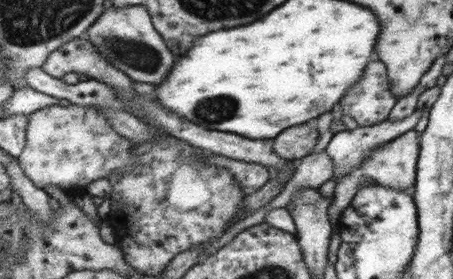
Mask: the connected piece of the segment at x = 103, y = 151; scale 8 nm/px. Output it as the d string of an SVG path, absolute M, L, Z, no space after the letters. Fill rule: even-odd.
M52 105L33 112L28 116L26 138L26 148L17 161L23 173L40 189L53 184L61 190L81 187L86 191L93 180L109 178L113 171L123 174L137 161L131 153L132 142L117 135L102 111L89 106Z

